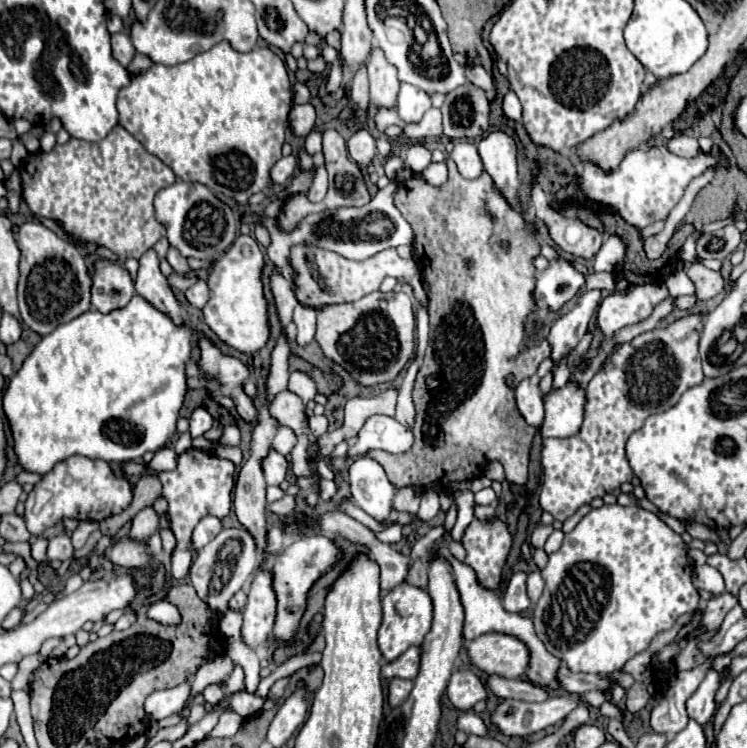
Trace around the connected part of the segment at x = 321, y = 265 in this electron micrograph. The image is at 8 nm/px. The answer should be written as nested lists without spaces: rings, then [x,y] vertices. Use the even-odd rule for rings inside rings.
[[[293,245],[291,247],[291,267],[295,271],[293,277],[293,287],[295,287],[295,297],[301,305],[313,307],[313,309],[323,309],[327,305],[337,305],[337,303],[351,303],[361,299],[363,295],[369,295],[379,289],[381,281],[391,275],[391,277],[405,277],[407,281],[415,275],[413,261],[397,257],[395,249],[385,249],[379,251],[377,255],[365,259],[365,261],[351,261],[345,259],[333,251],[319,249],[313,245]]]

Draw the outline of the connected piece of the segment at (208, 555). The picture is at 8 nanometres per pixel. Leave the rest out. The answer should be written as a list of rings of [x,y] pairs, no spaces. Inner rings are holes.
[[[223,529],[213,541],[209,541],[193,559],[193,565],[189,569],[191,585],[195,587],[197,595],[207,601],[207,605],[217,613],[225,615],[227,603],[233,593],[243,589],[243,585],[249,581],[251,573],[259,565],[259,553],[255,539],[247,529]]]

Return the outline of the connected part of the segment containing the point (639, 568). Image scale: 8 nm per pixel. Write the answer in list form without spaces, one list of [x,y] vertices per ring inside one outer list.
[[[615,503],[615,505],[603,505],[599,509],[593,509],[589,515],[585,515],[577,523],[577,527],[571,533],[565,535],[561,549],[549,555],[549,563],[541,573],[543,573],[543,579],[545,579],[545,591],[543,591],[541,599],[537,601],[537,605],[533,607],[535,633],[545,643],[547,649],[553,649],[553,653],[569,653],[569,661],[566,661],[566,665],[568,666],[569,662],[569,671],[573,671],[573,673],[611,673],[611,671],[623,669],[623,665],[631,657],[635,657],[637,653],[641,653],[649,647],[651,639],[657,633],[671,629],[679,615],[697,609],[699,599],[701,599],[699,591],[691,583],[693,567],[691,567],[691,561],[689,561],[689,555],[687,555],[687,545],[683,543],[683,539],[673,529],[669,529],[657,515],[645,511],[643,507],[637,507],[637,505],[621,507],[621,505]]]

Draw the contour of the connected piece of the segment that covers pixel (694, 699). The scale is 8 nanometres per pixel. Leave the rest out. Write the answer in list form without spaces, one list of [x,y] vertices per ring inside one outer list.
[[[709,669],[709,673],[705,675],[703,683],[699,685],[699,689],[687,699],[687,715],[691,719],[695,719],[699,725],[707,725],[713,715],[715,715],[715,709],[717,709],[717,703],[715,703],[715,693],[717,689],[721,687],[723,679],[729,677],[729,669],[725,671],[715,671],[715,669]]]

